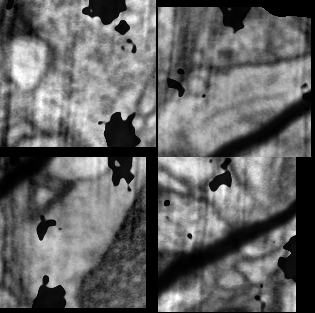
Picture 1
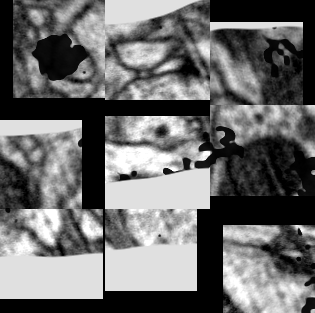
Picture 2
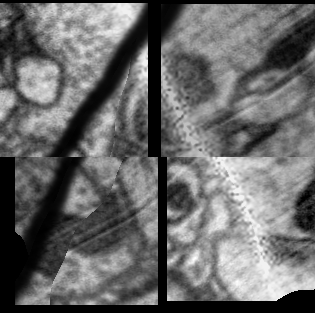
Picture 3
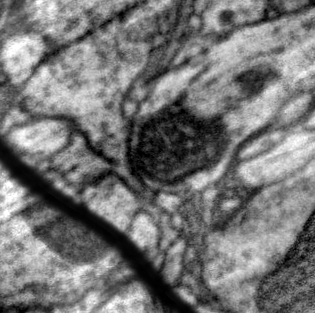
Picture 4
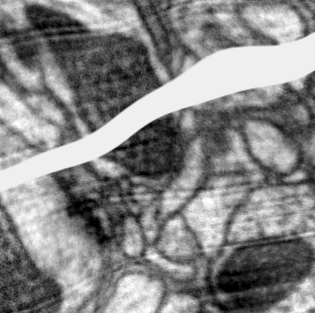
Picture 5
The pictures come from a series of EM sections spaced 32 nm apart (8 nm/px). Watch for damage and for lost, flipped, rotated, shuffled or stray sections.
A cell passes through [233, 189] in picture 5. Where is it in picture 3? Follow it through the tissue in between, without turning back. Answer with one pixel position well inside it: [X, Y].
[143, 175]

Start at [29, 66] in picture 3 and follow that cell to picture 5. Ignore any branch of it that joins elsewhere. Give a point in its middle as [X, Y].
[280, 22]

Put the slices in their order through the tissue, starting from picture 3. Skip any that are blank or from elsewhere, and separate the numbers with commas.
3, 1, 4, 2, 5

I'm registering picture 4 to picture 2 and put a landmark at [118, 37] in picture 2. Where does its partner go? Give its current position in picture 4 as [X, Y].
[69, 109]

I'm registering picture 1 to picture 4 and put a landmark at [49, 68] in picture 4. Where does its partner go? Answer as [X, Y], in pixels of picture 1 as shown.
[57, 80]

